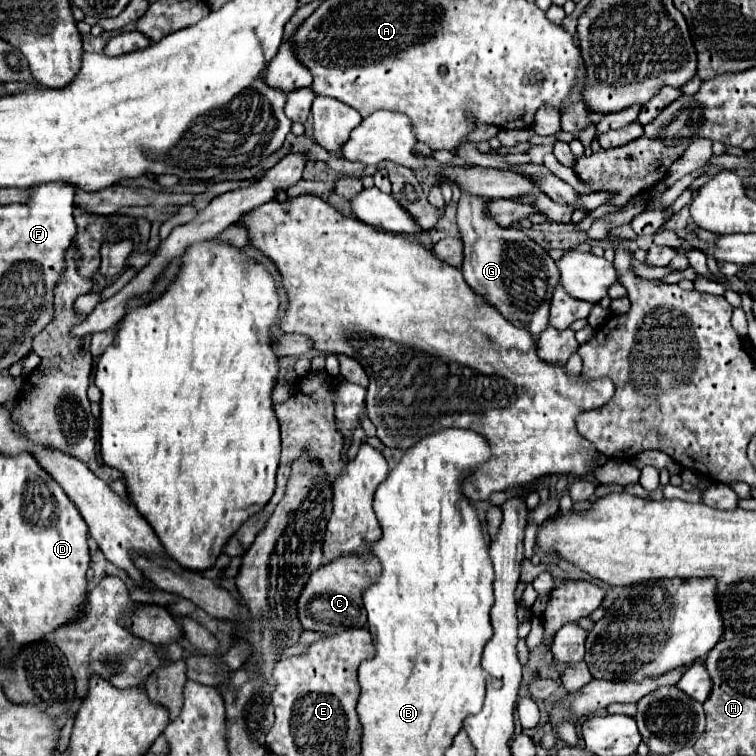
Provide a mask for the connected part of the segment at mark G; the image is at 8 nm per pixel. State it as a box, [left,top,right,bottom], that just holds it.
[457,193,557,341]

